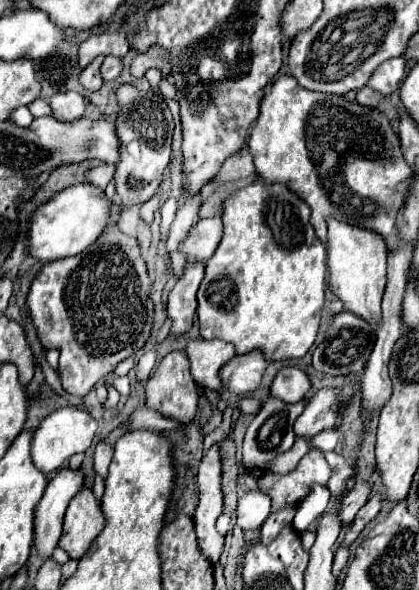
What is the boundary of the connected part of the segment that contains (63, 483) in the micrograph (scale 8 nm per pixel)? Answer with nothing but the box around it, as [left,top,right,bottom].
[35,466,85,558]

